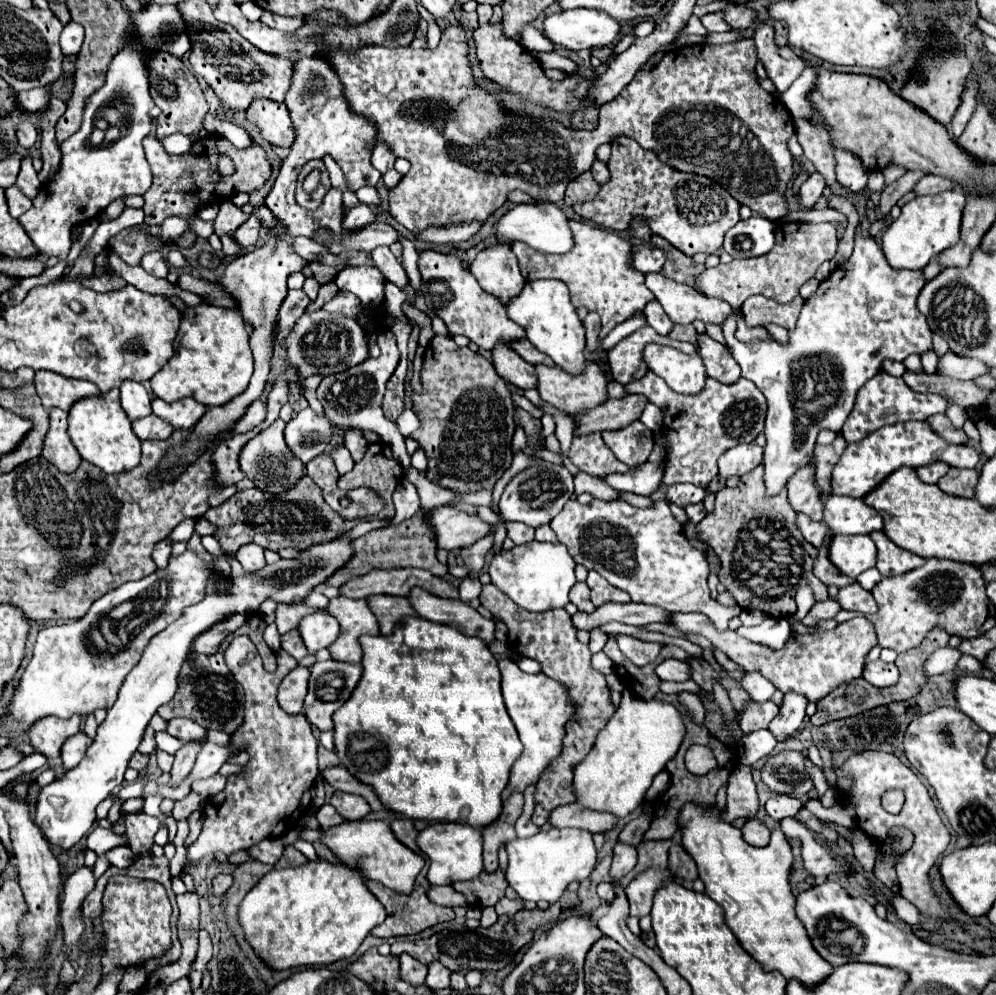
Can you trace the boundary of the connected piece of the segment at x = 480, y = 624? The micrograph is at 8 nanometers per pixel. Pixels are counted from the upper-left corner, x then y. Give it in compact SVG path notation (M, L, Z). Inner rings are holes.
M412 588L412 592L408 594L408 602L416 610L416 614L426 620L448 624L462 634L478 636L484 642L490 642L494 638L494 622L480 616L478 610L462 600L430 596L430 592L424 592L422 588Z

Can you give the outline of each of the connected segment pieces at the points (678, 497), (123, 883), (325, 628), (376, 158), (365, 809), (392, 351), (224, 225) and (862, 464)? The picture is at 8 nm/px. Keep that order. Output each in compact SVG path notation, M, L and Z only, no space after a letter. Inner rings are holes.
M660 484L658 492L666 494L668 502L672 502L680 508L686 508L688 504L694 504L694 502L702 502L704 496L706 496L704 488L698 488L698 486L692 486L692 484L674 484L674 486Z
M127 875L109 879L103 894L101 914L106 954L102 960L102 972L108 976L118 968L138 968L146 960L158 958L172 946L170 916L172 906L166 890L152 880L138 880Z
M316 610L300 620L298 632L300 632L302 642L308 648L308 652L314 654L316 650L326 648L328 644L332 644L332 640L336 640L336 636L340 632L340 624L326 610Z
M378 140L378 144L374 146L374 152L372 152L372 164L384 174L386 170L390 170L394 166L394 160L396 160L396 156L392 154L390 144L384 140Z
M334 792L330 798L330 804L336 808L336 812L340 816L344 816L346 820L360 820L362 816L366 816L370 812L370 806L364 798L356 796L356 794L346 794L346 792Z
M388 330L388 332L382 332L378 334L378 346L382 350L380 358L368 358L362 366L356 366L356 368L362 368L362 370L348 370L344 374L330 374L330 376L324 376L320 386L316 388L316 398L322 402L324 406L324 412L328 414L326 418L330 420L332 424L332 432L334 434L346 434L350 428L362 428L362 430L374 430L376 434L380 434L380 438L392 448L394 452L394 460L404 468L404 470L410 470L412 468L412 462L410 462L410 454L406 452L406 446L404 446L404 436L400 434L398 426L390 420L384 418L382 414L382 396L384 396L384 386L388 382L388 378L392 376L394 368L398 366L398 360L400 360L400 352L398 352L398 346L396 346L396 338L394 334Z
M230 200L220 204L220 212L214 220L214 232L218 236L226 236L232 234L238 226L242 226L246 222L246 216L240 212L238 206L234 206Z
M908 422L908 424L890 424L880 428L878 432L872 432L868 440L862 440L860 444L848 444L842 458L832 470L830 478L830 494L832 496L850 496L850 498L862 498L870 490L874 490L884 476L894 472L900 466L918 468L924 464L932 464L936 460L946 462L954 468L974 468L980 460L980 454L974 446L968 444L944 444L940 436L936 436L926 422Z

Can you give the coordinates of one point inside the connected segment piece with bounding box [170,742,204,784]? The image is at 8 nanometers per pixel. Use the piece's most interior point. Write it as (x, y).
(185, 757)

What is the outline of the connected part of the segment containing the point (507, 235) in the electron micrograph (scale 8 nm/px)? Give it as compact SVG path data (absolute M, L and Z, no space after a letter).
M544 202L516 204L508 212L504 212L504 216L492 228L494 228L494 236L498 240L504 240L504 242L520 240L520 242L524 242L524 244L528 244L540 252L564 254L572 248L572 232L568 228L566 220L568 220L566 214L556 204L544 204Z

